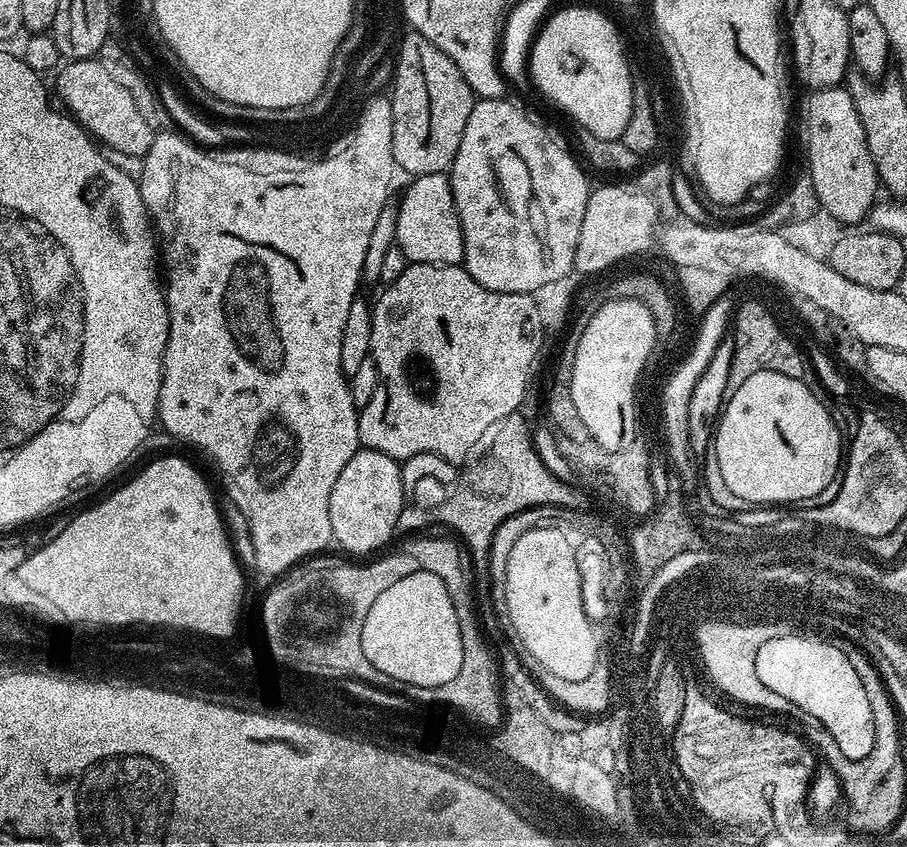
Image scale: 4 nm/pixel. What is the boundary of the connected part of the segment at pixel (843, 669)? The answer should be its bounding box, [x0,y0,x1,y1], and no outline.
[756,634,876,760]

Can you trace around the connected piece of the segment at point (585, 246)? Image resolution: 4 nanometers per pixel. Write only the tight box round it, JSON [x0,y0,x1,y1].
[574,184,657,276]

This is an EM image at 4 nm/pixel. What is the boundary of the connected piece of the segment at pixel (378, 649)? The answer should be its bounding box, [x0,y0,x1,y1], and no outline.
[362,570,462,690]

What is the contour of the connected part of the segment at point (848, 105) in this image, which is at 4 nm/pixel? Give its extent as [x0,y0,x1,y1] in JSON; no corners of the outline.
[804,87,882,226]

